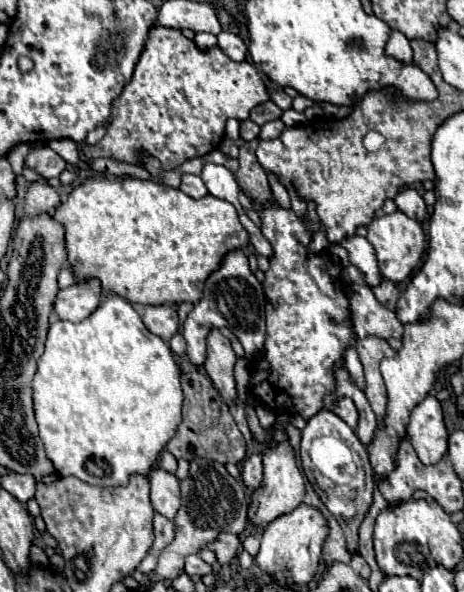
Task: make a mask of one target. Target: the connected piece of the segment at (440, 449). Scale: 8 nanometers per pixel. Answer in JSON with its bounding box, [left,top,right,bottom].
[406,395,448,465]

